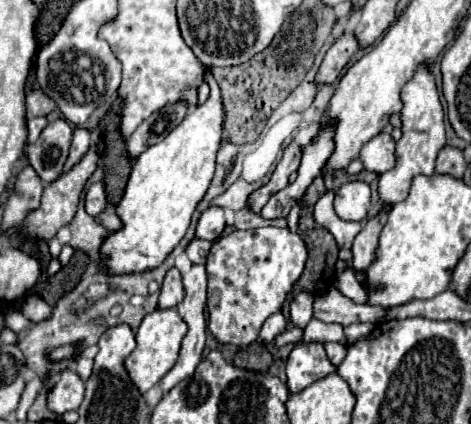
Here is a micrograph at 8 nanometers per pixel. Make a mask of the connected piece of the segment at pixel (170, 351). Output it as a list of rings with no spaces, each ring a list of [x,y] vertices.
[[[158,308],[144,316],[144,320],[136,332],[136,348],[124,362],[132,382],[138,386],[138,390],[142,394],[146,390],[150,390],[154,384],[158,384],[160,378],[176,364],[180,342],[186,336],[186,332],[188,332],[188,326],[176,308],[166,308],[166,310]]]

